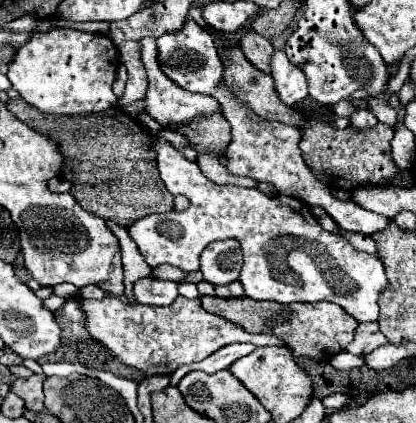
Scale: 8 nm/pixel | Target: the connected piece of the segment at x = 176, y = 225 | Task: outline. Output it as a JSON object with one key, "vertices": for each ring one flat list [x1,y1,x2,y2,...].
{"vertices":[[147,113,139,115,139,125,143,133,149,135,157,169,161,173,161,179,173,195,185,195,191,205,185,211,171,211,171,213,157,213,151,217,143,217,135,221,129,227,131,239,137,243,141,255,145,257,147,265,157,267,163,263,169,263,173,267,179,267,185,273,193,273,200,268,201,251,211,241,219,239,237,239,243,251,243,279,239,279,245,287,245,295,255,301,277,301,277,303,315,303,315,301,329,301,345,309,351,317,355,317,357,323,377,321,379,307,379,291,387,287,387,275,383,269,383,263,363,251,357,251,355,247,349,247,349,241,339,234,325,231,319,225,313,225,311,209,303,203,295,203,295,197,291,203,283,201,281,197,269,197,261,193,259,189,247,189,247,187,223,187,213,181,209,181,197,163,187,161,171,143,163,141,157,133,163,129,159,121,149,117]]}

